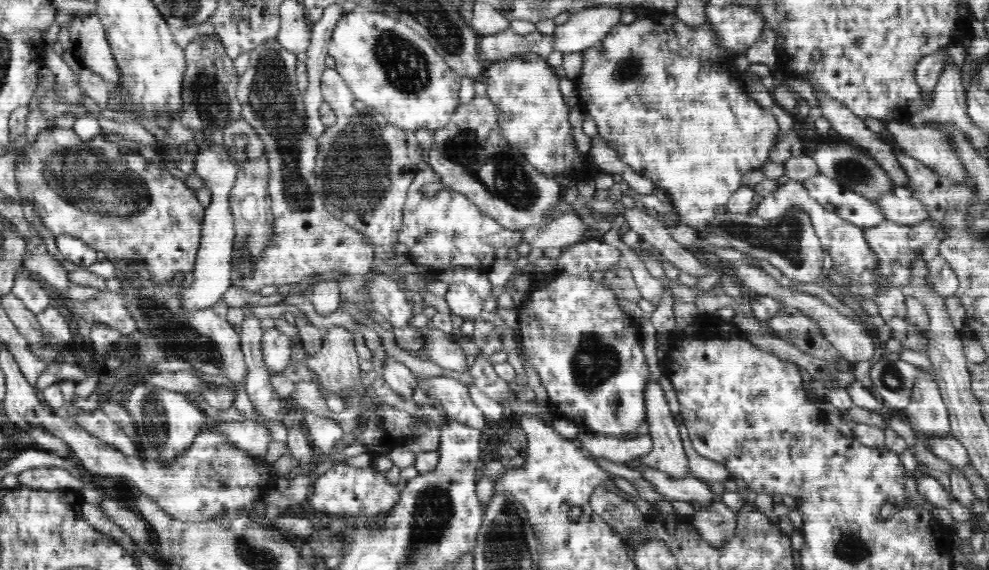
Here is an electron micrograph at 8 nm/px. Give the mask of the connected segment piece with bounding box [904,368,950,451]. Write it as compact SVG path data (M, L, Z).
M922 370L922 376L918 376L918 380L914 382L914 388L912 388L912 396L910 398L910 404L905 408L905 422L910 424L916 438L919 440L918 449L930 450L930 438L936 438L936 436L946 436L949 434L950 423L947 406L944 404L939 386L932 375L928 371Z

